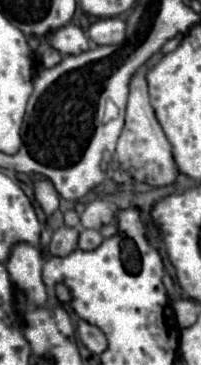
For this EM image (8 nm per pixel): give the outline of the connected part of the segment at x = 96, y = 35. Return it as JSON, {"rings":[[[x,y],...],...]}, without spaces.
{"rings":[[[105,18],[105,20],[97,20],[89,28],[89,38],[99,46],[121,44],[125,40],[125,30],[127,24],[121,18]]]}

